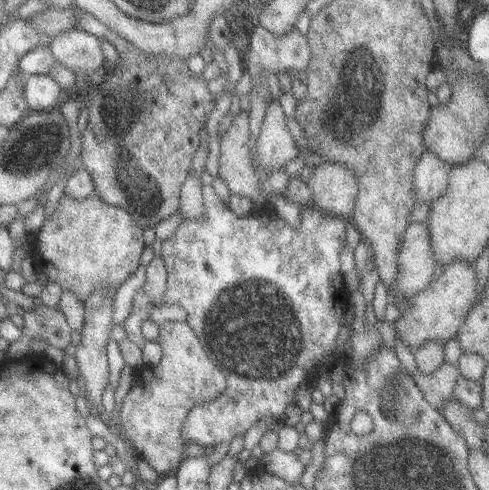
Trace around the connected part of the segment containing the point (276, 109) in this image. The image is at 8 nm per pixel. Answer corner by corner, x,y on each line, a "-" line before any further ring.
274,100
268,103
255,138
253,160
255,164
269,174
282,170
286,162
295,160
297,148
286,127
287,117
284,116
279,103

